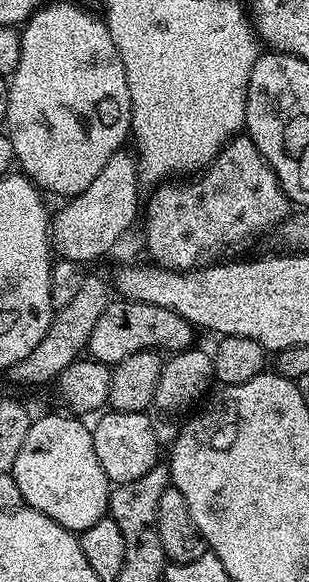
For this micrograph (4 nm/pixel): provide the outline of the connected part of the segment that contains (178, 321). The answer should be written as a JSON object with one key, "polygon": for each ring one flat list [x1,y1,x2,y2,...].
{"polygon":[[130,300,112,301,101,312,97,325,93,327,89,354,96,362,114,364,134,354,169,350,178,352,192,345,190,322,171,310,169,306,155,306,152,302,133,302]]}

